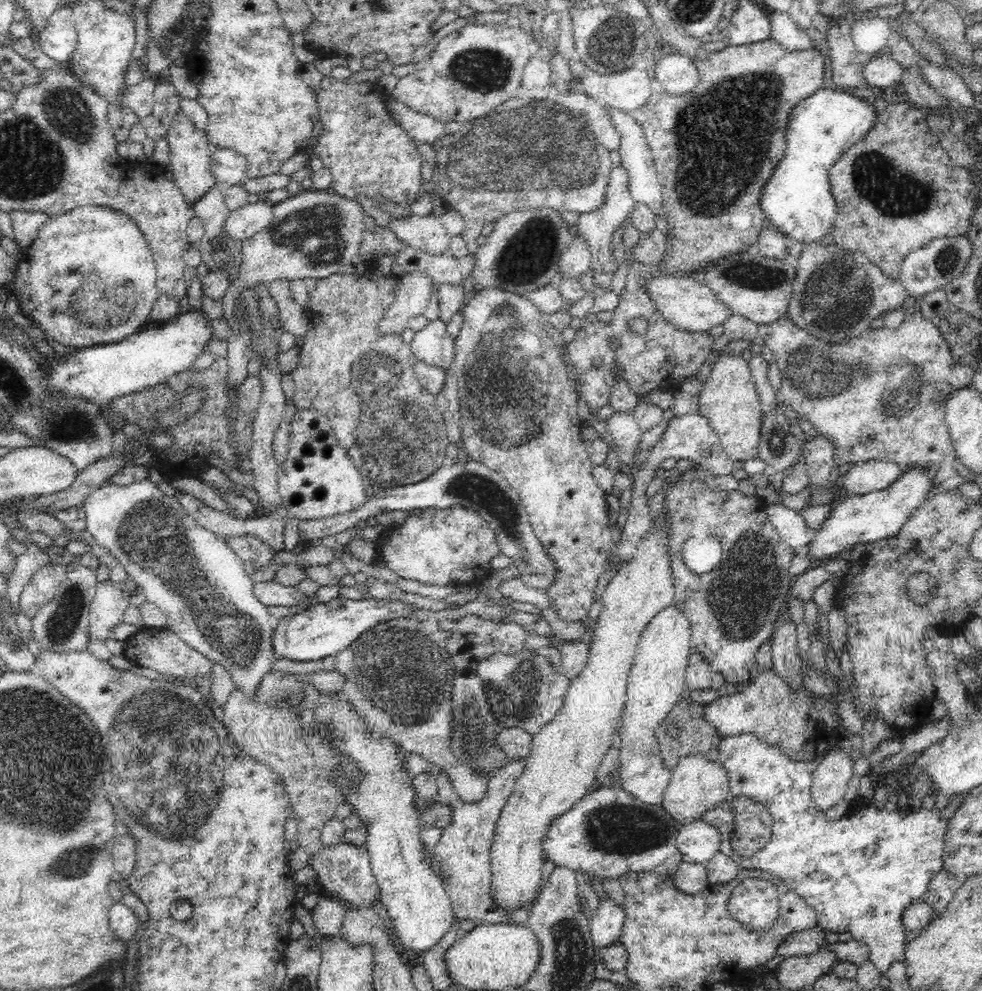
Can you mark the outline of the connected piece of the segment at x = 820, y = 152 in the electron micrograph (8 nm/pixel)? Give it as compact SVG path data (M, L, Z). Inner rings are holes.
M821 88L794 106L786 126L786 152L760 194L760 206L765 218L791 242L810 244L822 241L823 237L829 235L838 212L836 199L830 190L830 168L853 144L862 140L874 128L876 118L878 115L872 102L864 101L846 89Z

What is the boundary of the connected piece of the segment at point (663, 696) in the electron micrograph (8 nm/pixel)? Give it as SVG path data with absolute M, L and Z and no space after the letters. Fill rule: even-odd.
M672 604L658 612L646 625L636 648L634 662L628 672L626 702L620 720L620 740L618 740L619 787L646 804L660 805L664 800L665 789L672 779L673 772L666 769L661 758L656 730L660 728L660 724L666 720L676 705L683 701L680 694L686 687L686 667L692 651L690 621L684 615L684 611L680 611L676 605Z

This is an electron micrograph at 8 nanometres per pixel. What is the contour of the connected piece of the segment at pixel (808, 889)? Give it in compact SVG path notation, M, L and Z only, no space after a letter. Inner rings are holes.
M742 734L739 736L732 736L728 738L723 738L719 746L719 762L724 766L724 769L727 770L729 775L730 782L730 797L731 799L722 801L718 806L714 806L712 810L704 812L700 819L706 821L710 825L718 828L720 831L720 837L722 837L721 847L723 854L726 853L727 856L734 860L740 868L746 869L758 869L759 871L770 872L770 874L776 875L781 879L783 885L787 888L792 889L796 894L802 896L804 900L817 912L817 926L822 927L826 931L830 930L837 933L850 933L854 940L862 941L864 944L870 947L870 956L869 959L878 967L878 970L884 974L892 966L892 962L903 962L906 960L904 957L906 950L906 929L902 925L902 914L909 904L913 902L920 901L921 898L926 894L928 890L928 884L930 884L930 878L934 874L943 870L944 867L944 834L946 834L946 826L948 826L948 820L954 816L956 808L962 804L965 796L949 796L949 803L945 808L935 808L927 810L924 807L918 808L916 811L910 811L910 809L901 810L894 808L892 805L883 809L875 809L872 804L869 802L859 801L860 806L855 811L848 811L846 816L841 819L830 819L826 817L826 813L811 800L811 783L813 782L813 775L817 767L817 762L814 761L792 761L790 758L783 755L782 751L778 747L768 745L765 741L760 741L756 736L752 734ZM739 798L754 799L758 803L764 803L764 807L768 807L768 811L772 813L774 817L773 820L773 833L771 834L768 844L762 850L758 850L754 856L750 858L743 858L739 856L729 845L728 839L730 834L734 832L734 816L736 815L735 804L736 800Z

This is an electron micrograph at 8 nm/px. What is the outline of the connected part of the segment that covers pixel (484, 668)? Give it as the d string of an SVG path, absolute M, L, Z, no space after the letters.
M524 649L520 654L487 656L477 666L477 673L495 718L506 728L522 728L532 736L551 724L561 712L570 684L562 671L554 668L547 654L540 650Z

